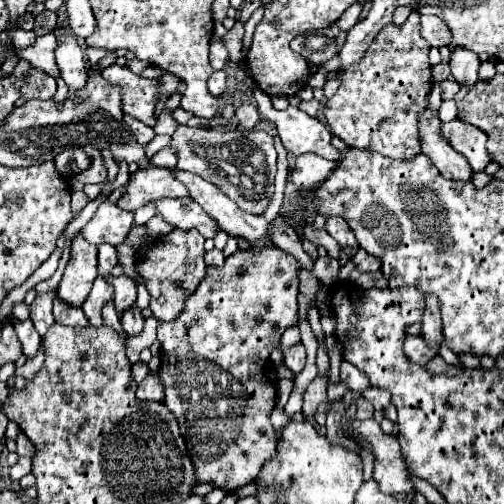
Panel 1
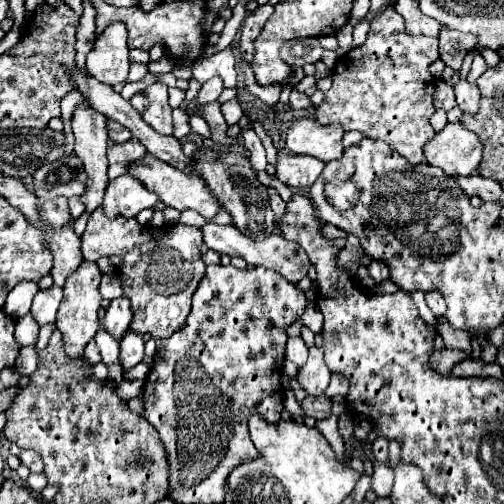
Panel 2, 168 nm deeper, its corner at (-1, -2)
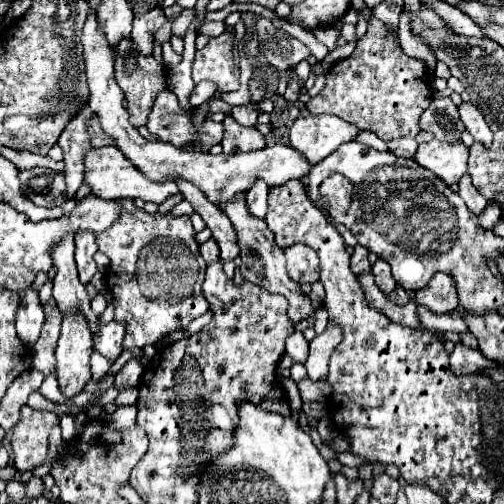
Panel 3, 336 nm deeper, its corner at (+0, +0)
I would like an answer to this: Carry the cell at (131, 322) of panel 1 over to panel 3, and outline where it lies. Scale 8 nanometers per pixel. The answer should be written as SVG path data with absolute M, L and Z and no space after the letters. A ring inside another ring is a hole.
M131 357L123 367L121 371L115 375L115 387L119 389L125 389L125 387L131 387L131 385L139 385L141 381L141 375L143 375L143 365L141 365L141 359L139 357Z

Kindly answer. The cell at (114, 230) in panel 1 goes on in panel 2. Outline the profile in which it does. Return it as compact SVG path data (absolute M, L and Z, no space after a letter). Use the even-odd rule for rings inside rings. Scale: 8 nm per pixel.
M102 209L94 211L88 219L84 237L82 237L82 253L84 259L97 262L104 255L118 255L120 267L116 269L118 279L122 283L122 297L126 297L132 305L134 319L130 323L130 329L138 335L150 335L154 339L168 337L176 333L180 327L184 327L186 317L192 311L192 295L204 277L206 265L200 255L202 245L202 231L190 225L164 225L164 227L152 227L152 225L140 225L136 219L108 219Z

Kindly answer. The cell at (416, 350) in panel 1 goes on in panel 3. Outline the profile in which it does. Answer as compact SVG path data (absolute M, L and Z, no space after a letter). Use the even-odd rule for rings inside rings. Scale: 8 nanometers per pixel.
M455 345L455 351L449 355L449 369L455 375L477 373L479 369L491 367L491 365L499 365L499 363L487 361L487 357L483 357L483 353L479 349L471 349L465 345Z

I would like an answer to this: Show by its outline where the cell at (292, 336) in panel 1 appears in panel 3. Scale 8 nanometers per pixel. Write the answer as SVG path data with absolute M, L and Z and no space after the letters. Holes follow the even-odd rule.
M243 191L237 193L231 201L225 201L221 207L223 207L223 213L231 219L233 227L235 227L235 233L237 233L237 243L239 243L239 249L241 249L239 255L241 255L241 273L243 273L243 277L249 279L249 281L255 281L263 289L269 289L271 293L285 295L289 299L289 317L291 317L293 323L299 323L301 319L309 317L313 313L309 297L305 293L301 293L299 283L295 283L287 277L287 271L283 269L283 253L275 245L273 233L267 227L265 219L255 217L255 215L249 213L245 193Z

